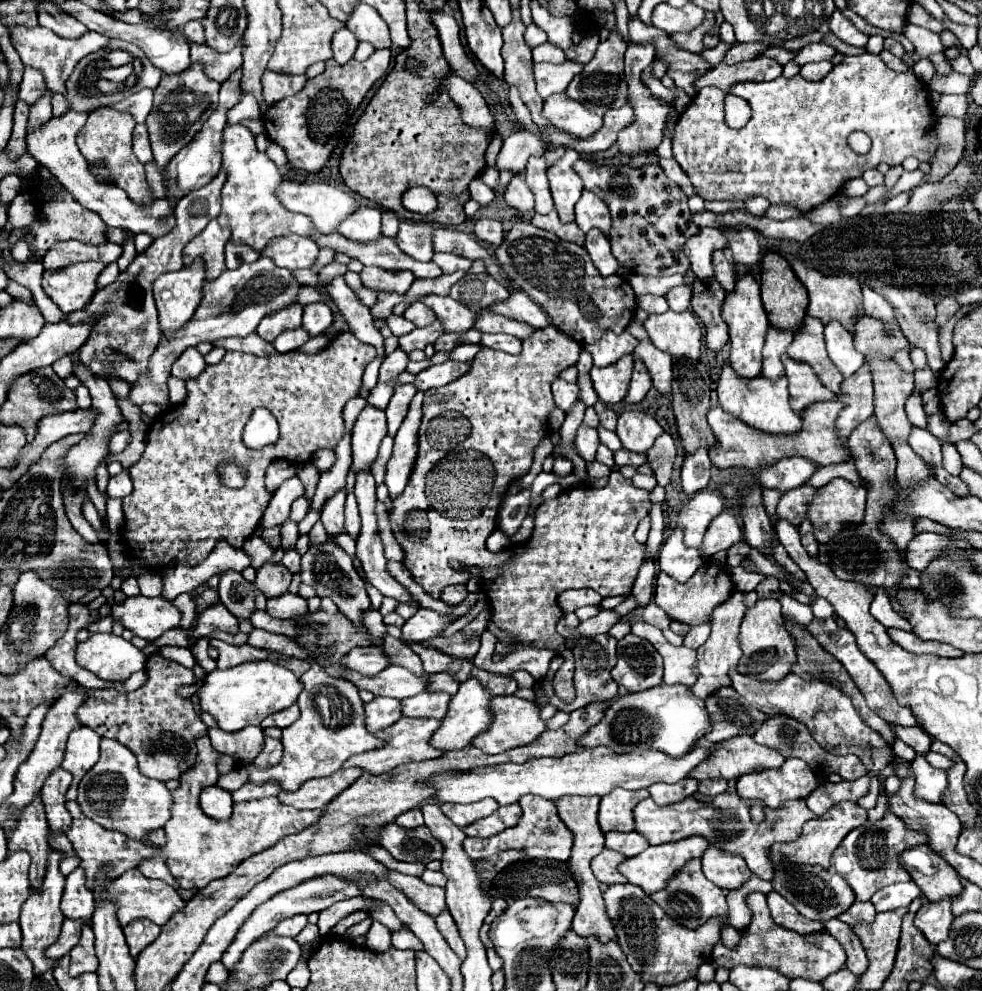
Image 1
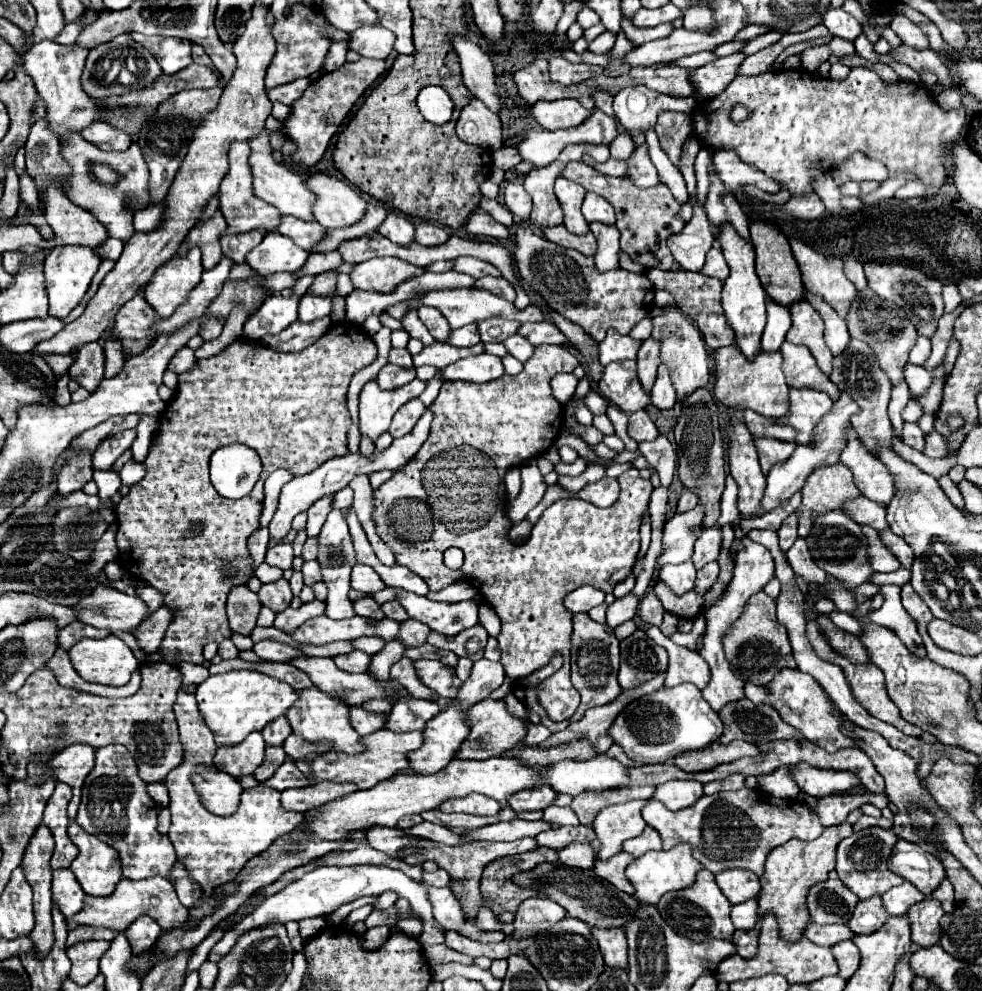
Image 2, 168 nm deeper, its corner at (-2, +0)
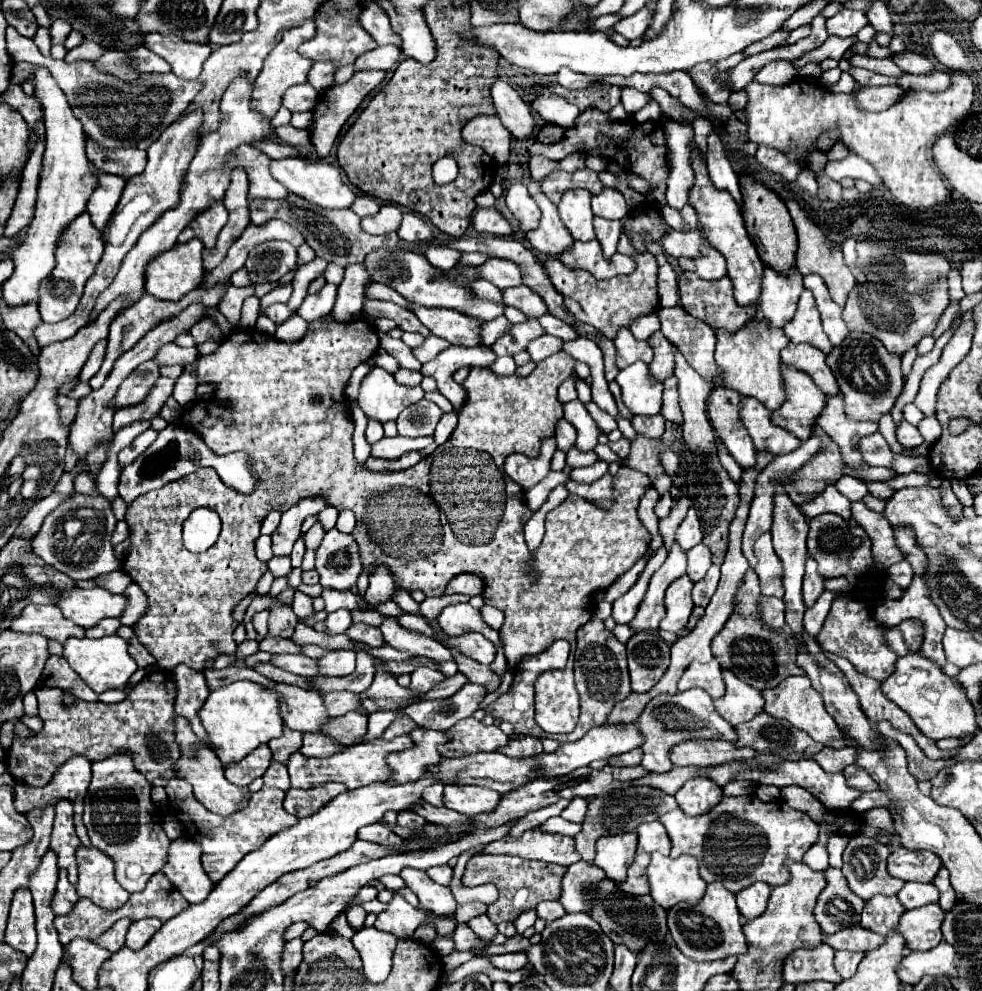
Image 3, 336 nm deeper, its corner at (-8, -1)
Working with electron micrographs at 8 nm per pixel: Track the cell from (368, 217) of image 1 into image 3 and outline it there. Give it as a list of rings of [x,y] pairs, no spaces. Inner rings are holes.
[[[283,158],[271,160],[271,174],[289,192],[303,196],[305,200],[319,204],[321,208],[349,208],[355,200],[355,192],[345,184],[343,174],[327,162],[307,162],[303,158]]]

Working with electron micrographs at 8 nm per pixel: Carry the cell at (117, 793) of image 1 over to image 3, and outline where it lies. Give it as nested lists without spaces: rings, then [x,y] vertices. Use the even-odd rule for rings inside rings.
[[[111,756],[109,760],[93,762],[91,766],[93,778],[85,796],[85,826],[89,832],[89,838],[95,848],[99,848],[103,854],[111,856],[115,864],[115,878],[127,892],[141,892],[149,878],[163,868],[167,862],[167,844],[171,840],[163,832],[161,824],[157,822],[155,804],[151,802],[151,784],[147,784],[145,776],[135,772],[129,756]]]

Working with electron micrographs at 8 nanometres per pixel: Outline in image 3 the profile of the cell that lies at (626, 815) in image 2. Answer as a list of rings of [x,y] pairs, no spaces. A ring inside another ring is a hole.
[[[637,834],[607,836],[597,842],[595,866],[599,866],[609,880],[621,884],[625,882],[627,868],[635,858],[635,848],[637,848]]]

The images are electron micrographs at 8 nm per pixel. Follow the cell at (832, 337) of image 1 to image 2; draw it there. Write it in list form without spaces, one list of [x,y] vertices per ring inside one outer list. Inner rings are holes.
[[[807,293],[807,301],[819,311],[825,321],[825,343],[833,355],[841,355],[849,347],[849,331],[845,319],[841,319],[821,297],[813,297]]]

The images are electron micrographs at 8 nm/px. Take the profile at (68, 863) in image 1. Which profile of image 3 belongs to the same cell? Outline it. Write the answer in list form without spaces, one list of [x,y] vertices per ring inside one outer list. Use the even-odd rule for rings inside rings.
[[[61,800],[55,806],[55,824],[51,834],[51,850],[57,854],[59,868],[69,872],[69,882],[77,884],[77,862],[75,852],[81,846],[81,840],[75,834],[73,826],[73,806],[69,800]]]

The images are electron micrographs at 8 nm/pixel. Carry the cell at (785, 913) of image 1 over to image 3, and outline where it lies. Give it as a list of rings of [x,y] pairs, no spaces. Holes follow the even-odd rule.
[[[851,926],[839,930],[835,936],[825,936],[825,944],[833,950],[853,950],[853,952],[869,952],[879,948],[885,942],[881,934],[875,934],[861,926]]]

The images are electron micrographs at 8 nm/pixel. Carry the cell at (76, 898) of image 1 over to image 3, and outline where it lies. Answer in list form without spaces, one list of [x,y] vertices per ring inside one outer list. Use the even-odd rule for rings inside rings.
[[[61,868],[59,870],[59,882],[57,882],[57,888],[55,888],[55,894],[51,900],[51,908],[55,914],[67,914],[75,906],[77,900],[79,900],[77,890],[75,890],[75,886],[69,884],[67,872]]]

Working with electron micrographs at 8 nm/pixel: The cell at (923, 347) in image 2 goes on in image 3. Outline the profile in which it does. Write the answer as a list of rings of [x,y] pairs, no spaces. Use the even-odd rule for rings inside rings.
[[[951,302],[949,308],[941,314],[939,322],[937,322],[937,328],[933,330],[933,338],[939,338],[941,334],[945,334],[951,326],[953,326],[953,320],[959,316],[959,302]]]

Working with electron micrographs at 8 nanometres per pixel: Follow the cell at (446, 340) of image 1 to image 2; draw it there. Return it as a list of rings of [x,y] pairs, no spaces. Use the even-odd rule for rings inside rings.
[[[475,323],[451,331],[451,335],[449,335],[449,339],[447,339],[447,343],[453,345],[453,347],[473,347],[473,345],[477,345],[479,341],[481,341],[481,339],[479,339],[479,331],[477,331],[477,325],[475,325]]]

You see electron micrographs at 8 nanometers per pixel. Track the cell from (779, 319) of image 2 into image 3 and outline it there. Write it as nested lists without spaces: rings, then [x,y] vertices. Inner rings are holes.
[[[765,266],[759,298],[761,316],[765,316],[773,328],[783,328],[783,324],[795,314],[803,288],[803,276],[797,272],[797,266],[793,266],[791,272],[775,272]]]

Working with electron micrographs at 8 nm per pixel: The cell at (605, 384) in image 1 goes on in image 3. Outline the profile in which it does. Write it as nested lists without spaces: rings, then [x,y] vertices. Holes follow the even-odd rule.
[[[635,362],[617,374],[623,402],[633,414],[657,414],[661,410],[663,382],[651,376],[645,362]]]

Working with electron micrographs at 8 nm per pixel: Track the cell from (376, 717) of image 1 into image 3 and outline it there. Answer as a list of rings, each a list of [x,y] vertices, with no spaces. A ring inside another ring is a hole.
[[[347,712],[343,716],[331,718],[323,728],[321,734],[331,738],[341,746],[351,746],[363,740],[367,734],[367,718],[359,712]]]

